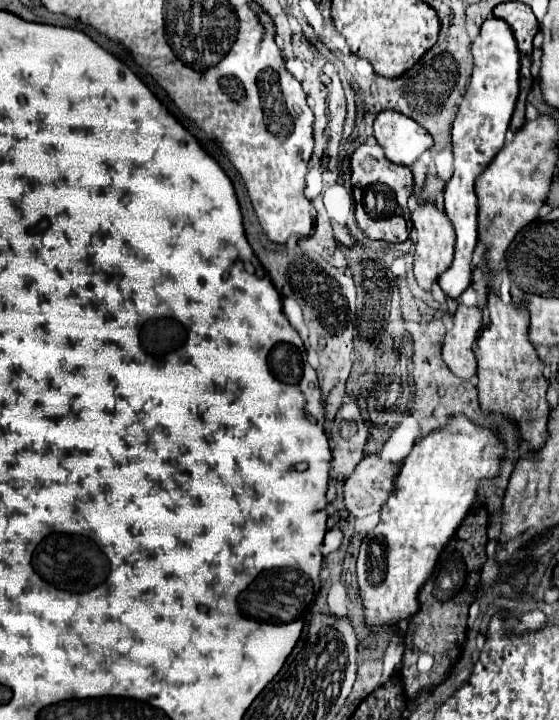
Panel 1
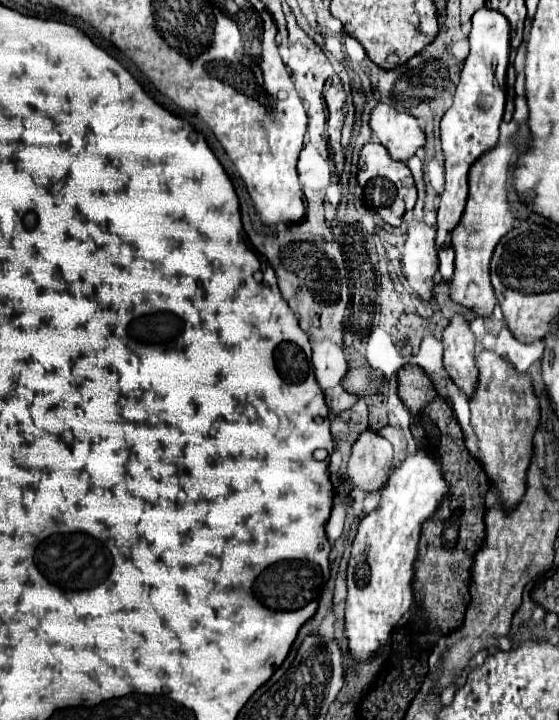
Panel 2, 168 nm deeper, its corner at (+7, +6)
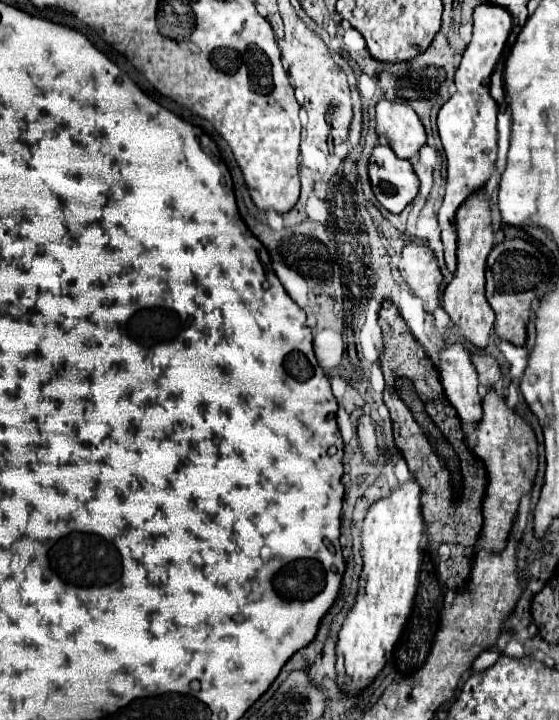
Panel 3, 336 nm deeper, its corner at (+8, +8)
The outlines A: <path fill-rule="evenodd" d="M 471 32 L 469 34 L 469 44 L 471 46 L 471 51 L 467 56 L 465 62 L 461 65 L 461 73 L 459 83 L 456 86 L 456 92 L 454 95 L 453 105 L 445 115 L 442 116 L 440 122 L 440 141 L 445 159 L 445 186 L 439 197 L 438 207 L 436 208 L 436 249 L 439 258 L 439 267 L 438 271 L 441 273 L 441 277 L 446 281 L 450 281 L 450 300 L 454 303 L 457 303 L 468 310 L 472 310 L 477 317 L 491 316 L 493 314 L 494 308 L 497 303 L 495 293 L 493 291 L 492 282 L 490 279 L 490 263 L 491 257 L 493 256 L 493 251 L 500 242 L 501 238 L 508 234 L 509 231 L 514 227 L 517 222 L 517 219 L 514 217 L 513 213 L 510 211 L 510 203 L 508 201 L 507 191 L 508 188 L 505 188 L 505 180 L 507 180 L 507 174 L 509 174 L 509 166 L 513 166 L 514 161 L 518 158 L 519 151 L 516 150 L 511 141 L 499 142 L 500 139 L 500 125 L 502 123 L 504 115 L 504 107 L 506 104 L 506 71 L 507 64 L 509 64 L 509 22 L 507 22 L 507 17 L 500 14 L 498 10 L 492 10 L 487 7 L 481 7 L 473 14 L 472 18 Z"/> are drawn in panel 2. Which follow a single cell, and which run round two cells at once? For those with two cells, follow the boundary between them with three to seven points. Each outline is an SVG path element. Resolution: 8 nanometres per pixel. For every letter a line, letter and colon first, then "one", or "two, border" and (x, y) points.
A: two, border (499, 142), (469, 168), (465, 205), (451, 231), (454, 258), (450, 280)

